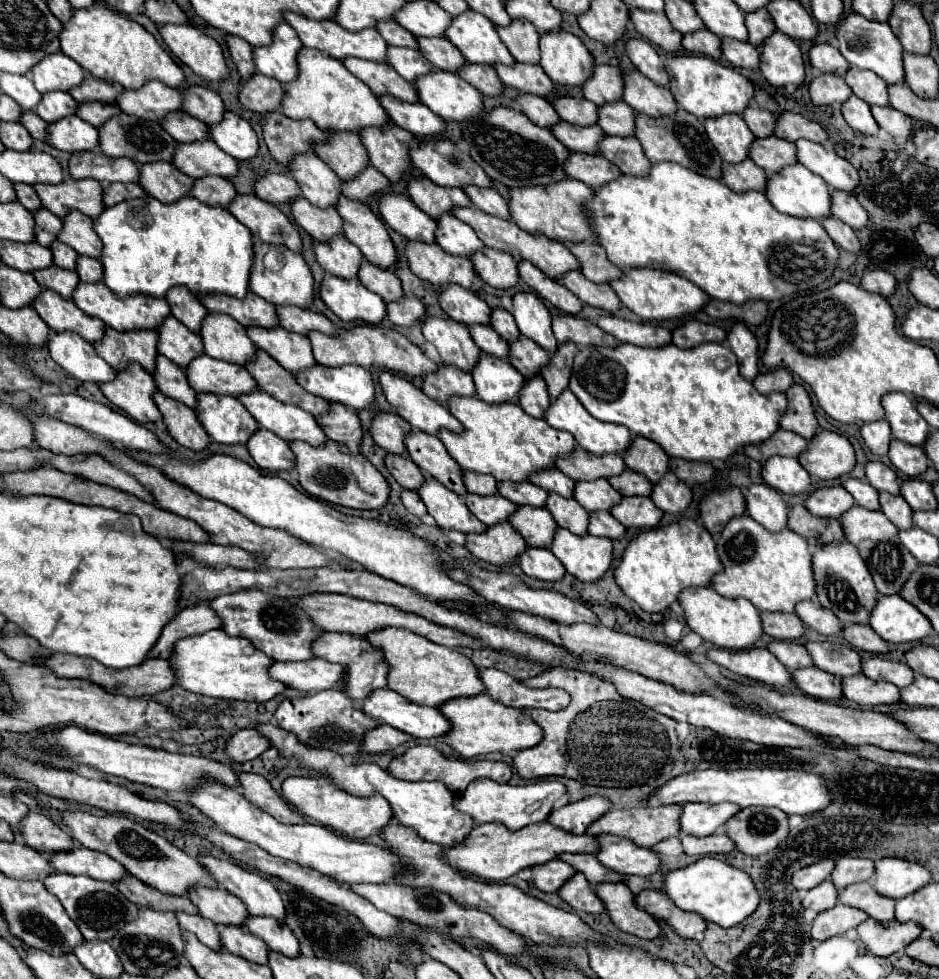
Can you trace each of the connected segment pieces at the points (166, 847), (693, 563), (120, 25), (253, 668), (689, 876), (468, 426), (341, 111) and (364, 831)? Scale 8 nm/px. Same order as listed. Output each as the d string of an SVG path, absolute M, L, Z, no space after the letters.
M64 811L62 821L70 829L70 837L76 839L82 847L110 855L114 861L124 865L124 869L132 877L140 879L142 883L146 883L162 893L186 895L188 889L200 881L206 881L208 885L216 887L214 879L206 875L206 869L202 869L202 865L194 857L188 857L184 851L174 847L164 837L156 835L154 831L142 827L140 823L136 823L124 815L98 817L98 815L90 815L84 811L76 811L76 813Z
M680 519L676 523L638 533L622 553L614 569L616 585L648 613L660 613L676 603L678 593L686 587L710 587L714 573L722 571L712 535L694 519Z
M104 3L72 9L72 17L62 23L60 49L92 77L120 83L126 89L138 89L148 79L158 79L174 89L184 83L184 73L170 53L164 51L142 25L112 11Z
M220 629L204 633L202 637L186 637L178 641L178 649L174 649L174 657L170 657L170 663L180 687L216 699L264 703L284 693L286 689L284 683L272 679L268 673L274 659L254 649L250 641L242 637L230 637Z
M702 857L696 863L666 873L662 891L676 901L676 905L684 911L692 911L702 915L706 921L718 923L720 927L734 927L750 917L760 905L760 893L752 881L752 877L716 857Z
M454 395L448 399L446 407L464 427L462 433L448 429L440 429L438 433L452 459L462 469L488 473L496 481L524 481L534 471L554 467L556 457L570 455L576 447L576 441L570 437L570 433L546 425L544 419L526 415L518 403L490 405L476 397Z
M302 47L298 51L298 77L282 85L282 113L292 119L312 119L322 131L360 131L388 121L376 95L354 77L338 59L320 53L318 49Z
M288 777L282 785L282 797L288 799L304 817L310 817L324 827L338 831L350 839L366 839L378 831L382 831L394 817L390 803L382 795L372 797L356 797L340 789L332 781L316 779L316 777Z

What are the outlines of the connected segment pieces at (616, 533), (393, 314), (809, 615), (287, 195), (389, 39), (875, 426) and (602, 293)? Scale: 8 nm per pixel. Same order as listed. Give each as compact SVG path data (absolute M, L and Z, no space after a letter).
M592 511L588 521L588 533L608 539L618 539L624 535L624 527L608 511Z
M402 297L398 301L386 303L388 319L394 325L414 325L420 317L424 317L424 305L416 297Z
M798 601L796 611L794 611L800 621L822 633L822 635L836 635L842 631L842 623L838 621L838 617L834 617L834 613L830 613L830 609L824 609L822 605L818 605L818 601Z
M266 173L254 181L254 193L268 203L290 203L298 193L298 185L290 181L288 175L276 175L276 173Z
M378 21L376 25L378 33L382 35L382 39L388 43L388 45L396 45L396 47L412 47L412 49L418 49L418 43L414 39L414 35L406 29L402 29L396 21Z
M884 419L882 421L872 421L872 423L864 423L860 427L860 435L862 435L866 447L874 455L886 455L888 453L888 445L890 445L892 433L890 433L890 425Z
M568 271L566 277L558 279L558 283L570 289L582 303L600 307L608 313L616 313L622 307L622 303L618 301L616 293L612 293L608 283L592 283L580 271Z

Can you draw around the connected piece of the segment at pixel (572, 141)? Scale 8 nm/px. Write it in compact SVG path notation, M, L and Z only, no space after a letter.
M566 121L552 125L550 131L562 145L566 145L566 149L582 153L598 153L598 141L604 137L598 125L582 127L582 125L570 125Z

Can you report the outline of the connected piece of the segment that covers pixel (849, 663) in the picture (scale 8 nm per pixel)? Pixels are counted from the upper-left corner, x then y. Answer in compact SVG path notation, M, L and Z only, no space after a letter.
M804 643L814 667L832 673L836 677L848 677L860 673L860 655L842 643Z

